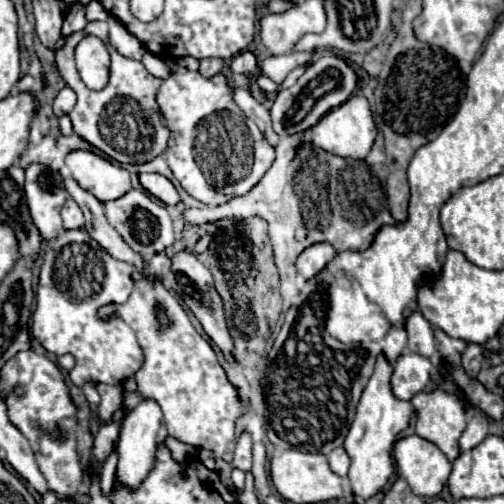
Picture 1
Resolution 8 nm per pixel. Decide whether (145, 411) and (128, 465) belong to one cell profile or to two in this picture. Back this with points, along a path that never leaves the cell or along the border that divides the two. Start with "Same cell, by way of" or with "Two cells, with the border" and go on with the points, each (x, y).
Same cell, by way of (137, 438)

